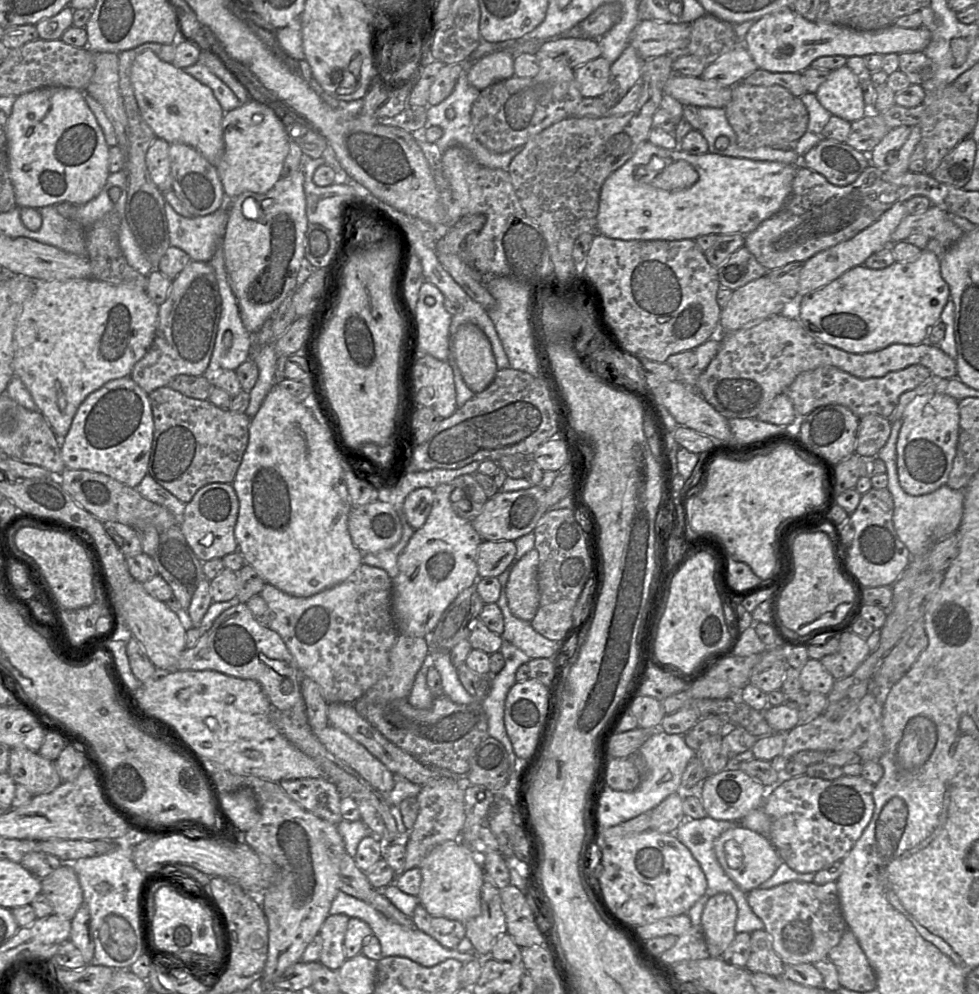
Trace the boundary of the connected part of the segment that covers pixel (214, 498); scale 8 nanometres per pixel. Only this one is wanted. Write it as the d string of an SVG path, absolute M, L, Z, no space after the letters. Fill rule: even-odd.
M211 483L200 488L192 500L185 505L180 529L199 560L210 561L238 551L234 535L239 501L232 484Z

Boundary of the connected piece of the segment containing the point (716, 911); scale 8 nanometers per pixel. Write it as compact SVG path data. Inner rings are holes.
M719 893L707 901L701 928L711 958L721 958L734 940L737 914L736 902L729 894Z

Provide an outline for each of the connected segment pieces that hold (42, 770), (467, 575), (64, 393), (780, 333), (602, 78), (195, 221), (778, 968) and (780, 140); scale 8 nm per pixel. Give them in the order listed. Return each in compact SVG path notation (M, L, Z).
M10 748L7 772L16 784L25 786L32 796L48 794L62 783L55 761L25 748Z
M449 482L433 490L433 505L426 522L415 530L398 557L399 573L393 579L392 612L399 633L429 636L450 603L479 578L477 549L482 539L471 521L454 510L450 495L455 487L458 486Z
M94 278L37 282L35 291L22 305L22 310L14 330L13 369L14 375L22 380L30 392L38 411L45 416L58 438L64 438L66 436L78 407L89 394L98 390L111 380L131 375L134 365L146 354L152 344L156 332L158 312L159 305L155 304L149 298L146 290L113 285Z
M779 314L721 335L719 350L698 377L695 390L727 419L756 418L803 372L834 366L859 379L868 379L915 364L927 367L933 375L943 379L957 376L955 359L945 354L938 345L928 342L918 345L891 344L875 352L848 353L816 339L800 321Z
M601 56L574 69L583 98L601 97L607 91L611 65L612 63Z
M165 202L164 208L170 245L186 252L192 261L209 262L225 235L229 219L229 209L219 208L212 214L186 218L177 214L168 202Z
M765 930L751 933L751 954L746 969L754 973L764 973L775 978L781 978L784 973L784 963L773 949L770 935Z
M739 82L732 88L731 101L724 108L737 136L737 144L745 149L776 148L780 144L797 143L807 131L809 115L800 97L780 85L752 86Z

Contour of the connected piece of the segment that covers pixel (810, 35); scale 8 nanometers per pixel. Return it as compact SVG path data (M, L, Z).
M785 7L757 20L748 30L744 38L744 46L759 69L779 73L802 73L814 60L823 56L840 55L849 58L865 57L869 54L923 52L930 41L931 32L923 26L909 29L893 24L876 31L863 31L836 23L810 21L798 14L792 7Z

